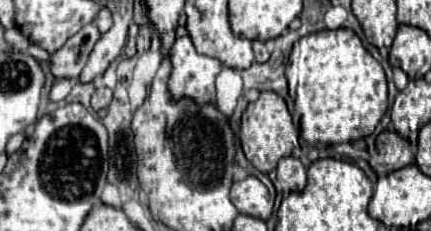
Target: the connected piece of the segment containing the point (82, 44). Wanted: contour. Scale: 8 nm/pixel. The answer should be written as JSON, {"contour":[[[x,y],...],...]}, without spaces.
{"contour":[[[94,23],[84,25],[76,35],[72,35],[62,49],[50,55],[50,71],[56,79],[78,79],[88,57],[100,39],[100,31]]]}

